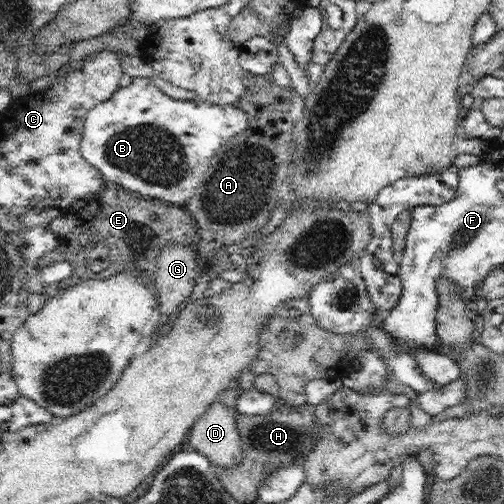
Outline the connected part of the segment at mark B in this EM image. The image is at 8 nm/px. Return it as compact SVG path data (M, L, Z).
M134 77L129 86L118 87L106 102L97 104L86 114L80 152L86 162L103 174L106 185L116 183L147 198L184 202L194 196L215 152L223 149L227 140L244 132L248 126L246 112L237 104L227 105L174 99L152 84L150 77Z

